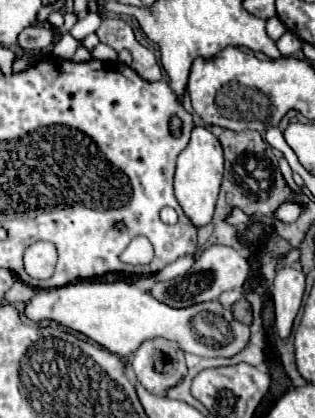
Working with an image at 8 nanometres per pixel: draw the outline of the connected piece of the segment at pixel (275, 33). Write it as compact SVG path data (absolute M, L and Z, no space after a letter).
M277 16L266 21L266 31L271 39L275 42L281 38L281 34L285 32L285 26L281 24L281 20Z

